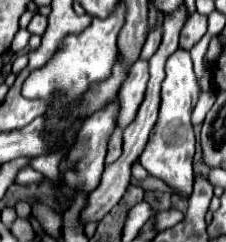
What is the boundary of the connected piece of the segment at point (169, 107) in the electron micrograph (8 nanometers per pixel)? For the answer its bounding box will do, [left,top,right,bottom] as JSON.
[138,48,200,200]

